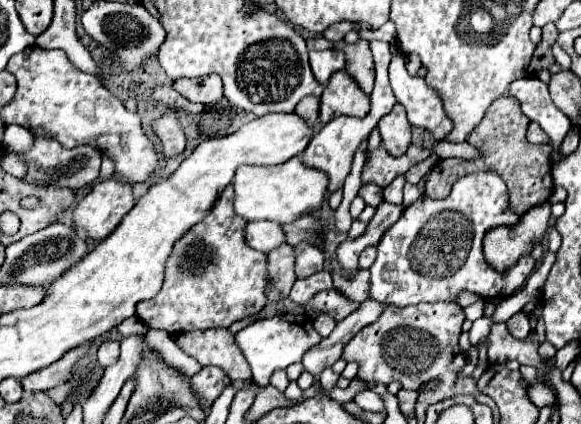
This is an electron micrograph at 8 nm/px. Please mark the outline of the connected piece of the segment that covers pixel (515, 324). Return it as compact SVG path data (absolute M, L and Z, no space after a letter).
M516 313L506 321L506 327L510 331L510 335L514 335L516 339L526 339L530 335L530 323L524 317L524 313Z

